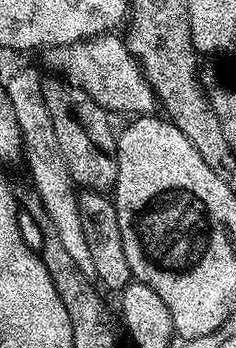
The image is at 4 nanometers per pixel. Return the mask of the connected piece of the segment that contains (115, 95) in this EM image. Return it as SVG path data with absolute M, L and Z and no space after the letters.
M116 34L94 36L91 40L79 40L77 44L69 44L63 48L50 48L43 53L43 56L45 62L52 67L53 73L69 80L74 86L86 90L86 94L90 94L90 98L94 98L94 102L98 102L98 106L102 106L109 114L129 112L127 115L135 118L151 116L157 111L158 101L150 82L146 82L144 71L140 69L139 62L130 54L127 43L121 37L119 40Z

